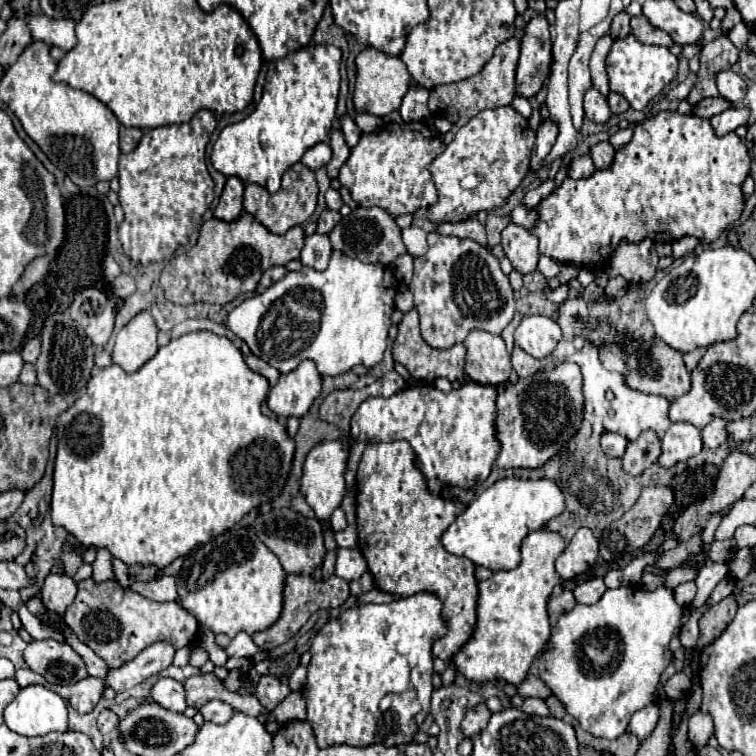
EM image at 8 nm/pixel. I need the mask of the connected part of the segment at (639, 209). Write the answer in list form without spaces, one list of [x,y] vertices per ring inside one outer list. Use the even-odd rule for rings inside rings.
[[[667,110],[667,112],[659,112],[657,116],[647,118],[647,120],[643,120],[641,124],[635,126],[631,142],[629,142],[625,148],[617,150],[615,160],[613,160],[613,164],[611,164],[607,170],[599,170],[599,172],[595,172],[591,178],[581,178],[581,180],[573,180],[573,178],[567,176],[567,178],[563,180],[563,184],[561,184],[549,198],[545,198],[545,200],[537,206],[537,210],[539,210],[539,222],[537,222],[537,226],[531,230],[531,234],[537,236],[537,240],[539,240],[539,252],[541,252],[543,256],[549,256],[549,258],[553,258],[553,260],[557,260],[557,262],[561,262],[561,264],[571,262],[571,264],[577,264],[577,266],[589,268],[589,270],[605,270],[605,268],[607,268],[607,262],[609,262],[609,258],[611,258],[611,254],[615,252],[615,248],[619,246],[621,240],[641,242],[643,238],[651,238],[653,242],[669,242],[669,244],[671,244],[671,242],[675,242],[675,240],[681,240],[683,236],[695,236],[695,238],[699,238],[701,242],[715,242],[715,240],[723,234],[723,230],[725,230],[729,224],[733,224],[733,222],[741,216],[741,212],[743,212],[743,192],[741,192],[741,184],[743,184],[743,180],[745,180],[747,174],[749,174],[749,164],[751,164],[749,150],[745,148],[745,144],[739,140],[739,136],[737,136],[735,132],[729,132],[729,134],[725,134],[725,136],[715,136],[715,132],[713,132],[709,120],[703,120],[703,118],[695,116],[695,114],[693,114],[693,116],[683,116],[683,114],[679,114],[679,112],[669,112],[669,110]]]

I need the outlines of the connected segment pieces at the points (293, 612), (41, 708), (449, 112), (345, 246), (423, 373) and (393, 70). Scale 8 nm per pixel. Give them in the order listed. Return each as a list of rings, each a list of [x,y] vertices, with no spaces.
[[[289,574],[287,576],[287,584],[285,584],[285,606],[283,606],[283,612],[281,612],[281,618],[267,630],[263,632],[255,632],[253,634],[253,642],[259,646],[259,650],[271,650],[271,648],[277,648],[281,646],[283,642],[287,642],[289,638],[293,638],[299,628],[309,620],[309,616],[315,612],[315,610],[321,610],[321,608],[337,608],[341,606],[345,600],[349,598],[349,584],[343,580],[343,578],[337,578],[337,576],[331,576],[329,580],[321,580],[321,582],[315,582],[311,576],[297,576],[297,574]]]
[[[43,686],[21,688],[3,716],[7,726],[21,736],[67,732],[67,702]]]
[[[509,38],[507,42],[499,44],[495,48],[493,58],[485,64],[485,68],[471,76],[465,78],[463,82],[453,82],[453,84],[443,84],[437,90],[431,90],[429,96],[429,110],[433,116],[447,118],[451,124],[465,126],[477,112],[485,108],[497,108],[497,106],[509,106],[515,98],[515,68],[519,60],[519,40]]]
[[[379,206],[355,208],[349,216],[341,218],[341,222],[329,234],[329,240],[335,250],[341,250],[351,258],[359,258],[361,262],[381,262],[389,266],[395,262],[397,256],[405,254],[405,244],[401,240],[401,228],[395,224],[395,218],[389,216]]]
[[[411,310],[403,316],[403,322],[399,324],[399,334],[397,340],[393,344],[393,360],[403,364],[409,374],[417,380],[427,380],[433,382],[435,378],[447,378],[447,380],[461,380],[465,376],[465,354],[467,348],[463,344],[455,344],[447,350],[437,350],[427,346],[427,342],[423,342],[421,332],[419,332],[419,314],[417,310]]]
[[[367,48],[357,56],[355,64],[357,64],[357,82],[355,82],[353,102],[355,102],[357,112],[387,116],[389,112],[397,110],[401,106],[403,96],[407,94],[407,90],[411,88],[411,82],[413,82],[403,60],[399,56],[389,56],[389,54],[383,54],[381,50]]]

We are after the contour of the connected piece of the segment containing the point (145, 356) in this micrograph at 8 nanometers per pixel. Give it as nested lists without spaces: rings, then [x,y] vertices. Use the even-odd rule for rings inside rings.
[[[149,312],[137,314],[119,334],[113,348],[113,362],[125,372],[137,372],[157,352],[157,326]]]

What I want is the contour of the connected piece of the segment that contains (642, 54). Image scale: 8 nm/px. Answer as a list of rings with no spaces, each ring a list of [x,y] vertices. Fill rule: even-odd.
[[[633,34],[613,42],[605,64],[611,92],[621,94],[633,110],[643,110],[677,76],[677,58],[669,48],[641,44]]]

